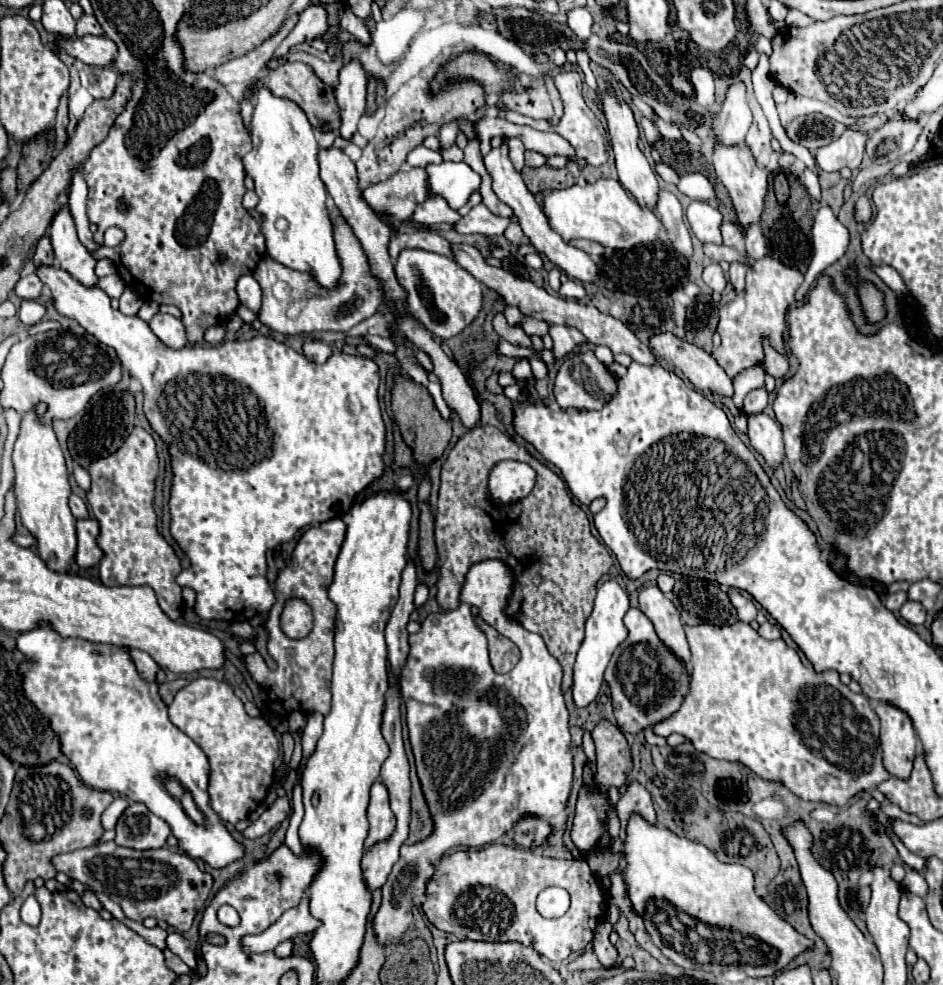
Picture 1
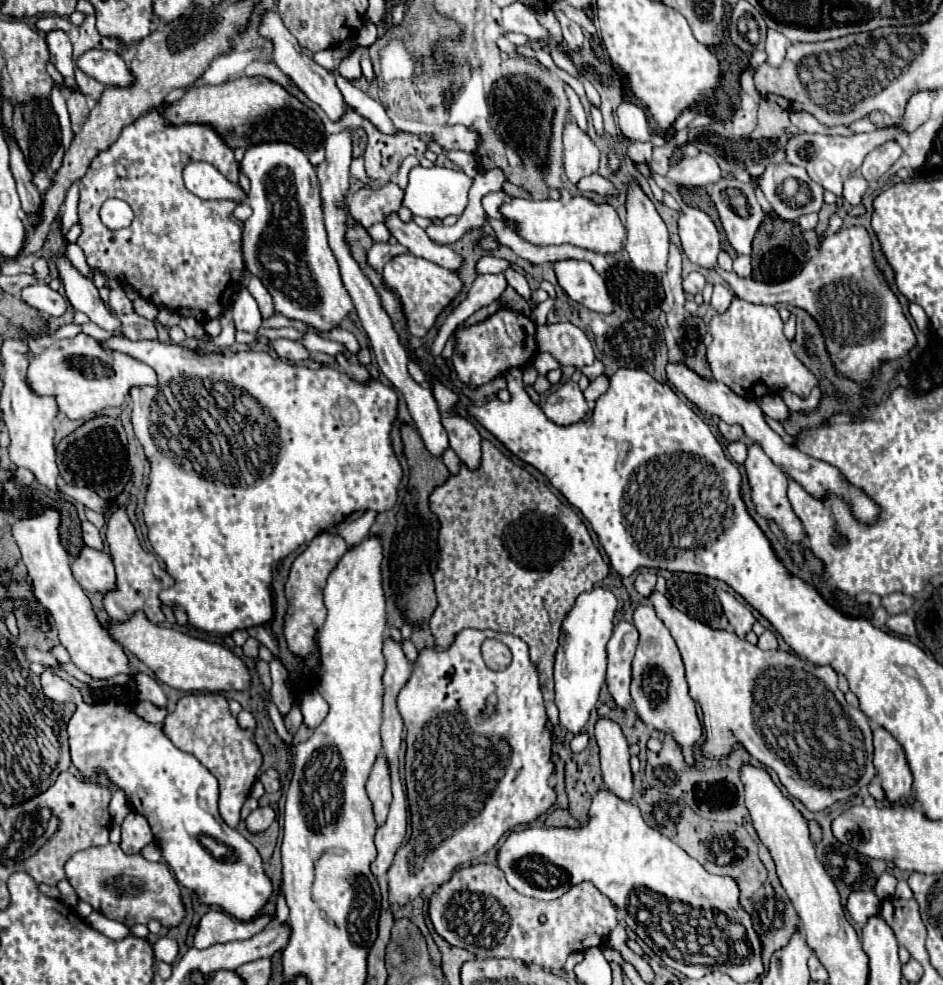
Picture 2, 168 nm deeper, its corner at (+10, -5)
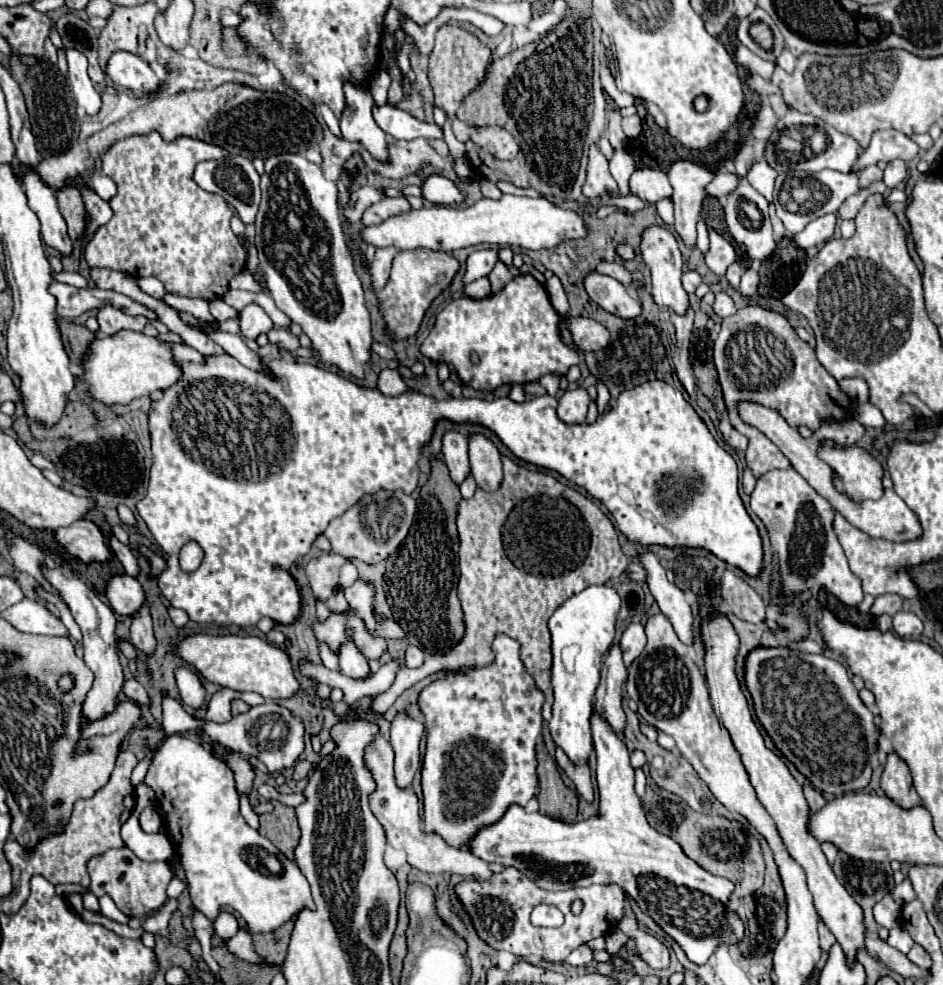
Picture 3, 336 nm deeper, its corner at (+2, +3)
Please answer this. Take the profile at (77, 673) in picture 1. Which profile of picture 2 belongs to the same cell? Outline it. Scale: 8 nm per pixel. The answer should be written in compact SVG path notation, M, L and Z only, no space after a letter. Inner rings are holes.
M55 645L51 649L51 653L57 659L57 665L45 665L45 671L39 675L41 691L51 701L73 703L75 705L75 713L71 715L71 719L67 723L67 735L69 735L71 761L73 761L75 769L79 771L79 775L85 781L95 781L97 777L103 777L109 785L113 785L117 789L123 789L123 793L129 799L133 811L143 815L149 821L151 831L155 835L155 843L161 847L163 859L173 869L177 881L181 885L189 887L191 891L195 891L203 903L217 905L217 907L225 909L231 917L241 919L241 921L249 921L249 919L257 917L259 911L263 911L265 903L269 901L269 895L273 893L273 887L271 887L269 877L263 873L263 863L261 863L261 857L259 857L257 849L243 835L239 835L235 829L227 827L225 821L219 817L219 811L217 811L219 785L217 785L215 775L205 765L201 765L201 761L197 757L177 749L165 737L161 727L149 725L143 717L137 717L137 713L135 713L137 699L135 699L135 695L129 693L127 685L121 687L119 695L99 697L99 699L87 703L81 697L79 687L75 687L73 683L65 681L61 675L55 673L55 669L61 669L61 665L69 663L67 649L63 645ZM201 837L211 837L217 843L223 843L225 853L221 857L215 857L203 845Z

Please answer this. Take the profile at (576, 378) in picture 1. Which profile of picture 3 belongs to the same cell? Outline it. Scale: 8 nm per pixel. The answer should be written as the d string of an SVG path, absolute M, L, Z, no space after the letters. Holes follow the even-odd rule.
M569 389L563 393L563 397L559 399L559 407L557 407L557 415L561 421L573 425L573 423L585 423L585 415L587 415L587 405L589 405L589 395L585 389Z

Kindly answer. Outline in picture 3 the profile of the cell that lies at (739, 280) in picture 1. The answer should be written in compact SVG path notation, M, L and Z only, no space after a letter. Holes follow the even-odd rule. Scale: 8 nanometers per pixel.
M717 293L717 299L715 299L715 303L713 303L713 313L715 313L717 317L725 319L725 317L733 315L735 311L737 311L737 307L735 307L733 299L731 299L727 293Z

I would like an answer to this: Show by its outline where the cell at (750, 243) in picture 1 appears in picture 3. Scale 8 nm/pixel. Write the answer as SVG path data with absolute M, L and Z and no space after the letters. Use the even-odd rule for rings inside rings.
M751 267L751 269L747 269L747 271L743 273L743 277L741 277L739 293L741 293L745 299L749 299L749 297L753 297L753 295L757 293L757 285L759 285L759 275L757 275L757 271Z

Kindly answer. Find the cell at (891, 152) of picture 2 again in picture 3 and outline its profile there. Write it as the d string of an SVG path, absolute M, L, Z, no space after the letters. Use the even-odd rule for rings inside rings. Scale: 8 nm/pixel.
M897 159L897 161L891 161L889 165L887 165L887 169L885 169L885 185L889 187L889 189L895 189L899 183L903 183L907 179L907 165L901 161L901 159Z

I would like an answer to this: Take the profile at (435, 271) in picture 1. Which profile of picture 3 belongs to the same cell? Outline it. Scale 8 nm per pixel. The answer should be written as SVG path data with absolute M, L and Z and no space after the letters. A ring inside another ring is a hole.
M413 249L413 251L401 251L393 259L391 277L387 285L377 293L379 301L379 313L387 331L387 337L393 341L401 341L405 337L411 337L419 331L421 319L431 305L431 301L449 287L453 275L459 269L459 261L449 253L437 253L431 249Z

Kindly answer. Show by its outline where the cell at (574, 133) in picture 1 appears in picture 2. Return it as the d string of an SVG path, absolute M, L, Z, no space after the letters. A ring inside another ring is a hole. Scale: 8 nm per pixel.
M567 117L565 129L563 129L563 161L565 161L565 173L573 185L581 177L595 173L599 167L597 145L575 123L573 117Z

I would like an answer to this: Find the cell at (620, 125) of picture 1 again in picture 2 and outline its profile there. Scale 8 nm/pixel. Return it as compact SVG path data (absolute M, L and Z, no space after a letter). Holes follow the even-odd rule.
M631 181L627 185L627 221L625 221L625 229L627 229L627 241L625 241L625 251L629 253L629 259L633 263L635 269L639 271L649 271L657 277L661 277L665 273L665 263L667 263L667 255L669 255L669 233L667 227L663 223L663 219L659 217L653 201L645 195L645 191L641 189L641 185L637 181Z

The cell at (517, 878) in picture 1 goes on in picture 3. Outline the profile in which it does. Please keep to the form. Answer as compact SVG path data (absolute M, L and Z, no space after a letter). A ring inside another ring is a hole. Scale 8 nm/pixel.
M513 867L495 873L489 881L479 881L479 879L461 881L455 889L459 901L463 903L465 911L473 919L477 935L483 941L487 941L495 949L509 951L517 957L537 955L553 963L565 961L565 957L571 951L575 951L579 945L585 945L591 939L615 929L625 911L625 893L619 885L589 885L589 887L577 887L567 891L545 891L537 887L533 879L529 879L527 875L523 875ZM575 899L583 901L581 915L573 915L571 911L571 903ZM541 903L551 903L559 907L565 915L565 923L555 929L533 927L529 915Z

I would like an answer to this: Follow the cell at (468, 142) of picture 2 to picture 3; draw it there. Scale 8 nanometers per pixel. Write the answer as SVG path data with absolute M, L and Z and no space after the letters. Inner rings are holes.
M383 105L383 107L373 107L373 117L377 121L377 125L391 137L395 139L405 139L405 141L411 141L411 139L417 139L417 137L443 137L441 129L435 125L435 123L425 123L425 121L419 121L415 117L411 117L409 113L405 113L403 109L399 107L391 107L391 105Z

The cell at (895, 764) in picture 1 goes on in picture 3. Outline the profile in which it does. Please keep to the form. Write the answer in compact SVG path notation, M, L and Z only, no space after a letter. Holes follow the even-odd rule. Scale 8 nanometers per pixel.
M895 753L887 757L887 763L881 775L881 789L901 809L913 809L921 805L921 799L913 789L909 767Z

